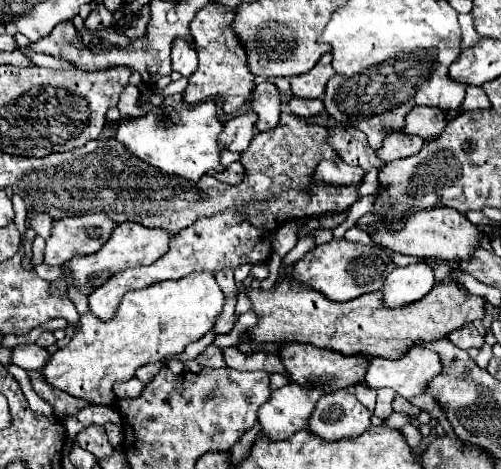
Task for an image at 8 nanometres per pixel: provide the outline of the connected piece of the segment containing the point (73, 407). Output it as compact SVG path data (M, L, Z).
M29 371L29 377L31 377L31 383L33 383L35 393L37 393L41 399L45 399L45 401L53 407L53 415L59 417L59 419L61 419L61 413L77 415L77 413L87 405L85 399L71 397L69 393L47 385L47 383L43 381L43 377L39 375L39 371Z

